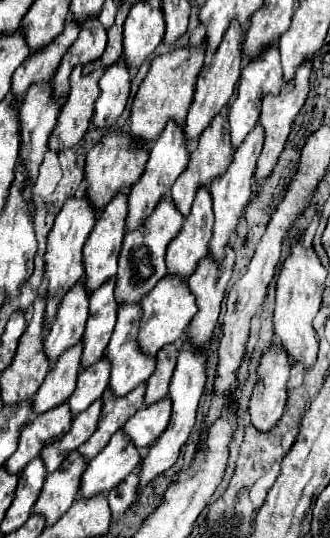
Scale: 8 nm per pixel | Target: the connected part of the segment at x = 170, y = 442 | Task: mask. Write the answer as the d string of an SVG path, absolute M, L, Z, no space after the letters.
M183 342L183 348L179 352L177 358L177 368L173 372L171 378L171 386L169 386L169 400L173 404L173 414L169 420L167 430L157 438L155 444L149 446L149 452L145 454L145 458L141 460L139 466L139 490L143 490L157 474L165 472L169 466L173 466L181 454L181 446L187 442L191 428L195 426L195 414L197 414L197 404L199 398L203 394L205 388L205 354L195 354L193 348L189 346L189 342Z

